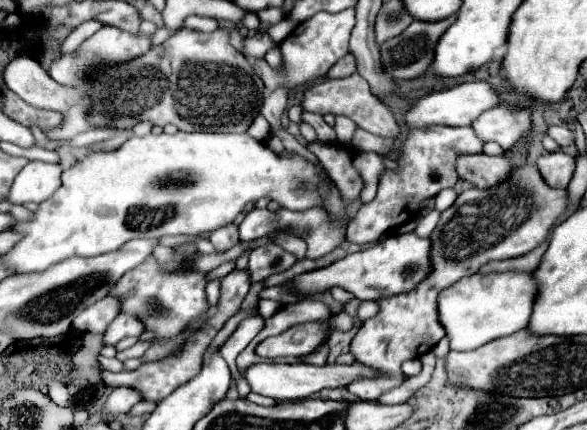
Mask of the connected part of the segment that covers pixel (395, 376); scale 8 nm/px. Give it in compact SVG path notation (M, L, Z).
M531 164L513 166L513 174L509 176L509 180L505 180L503 184L499 184L491 190L471 188L471 190L461 192L457 196L457 200L453 202L453 206L447 208L445 212L441 212L441 218L439 218L435 230L429 236L433 272L421 284L417 284L415 292L403 292L403 294L397 294L397 296L387 296L387 298L375 300L377 306L379 306L379 312L373 318L365 320L361 324L357 336L353 338L351 354L355 356L355 360L359 364L365 364L367 368L373 368L377 372L377 376L375 378L365 378L363 376L361 380L351 382L347 386L349 392L353 392L361 400L377 400L383 392L401 386L405 382L405 374L401 372L401 364L407 362L407 360L413 360L415 350L417 350L417 358L425 356L445 336L445 330L437 320L437 294L443 288L447 288L447 286L455 284L457 280L461 280L463 276L475 274L483 264L487 264L491 260L517 258L517 256L527 254L535 246L539 246L549 236L549 230L551 230L555 218L565 212L565 206L567 206L567 190L549 188L543 182L537 168L531 166Z

